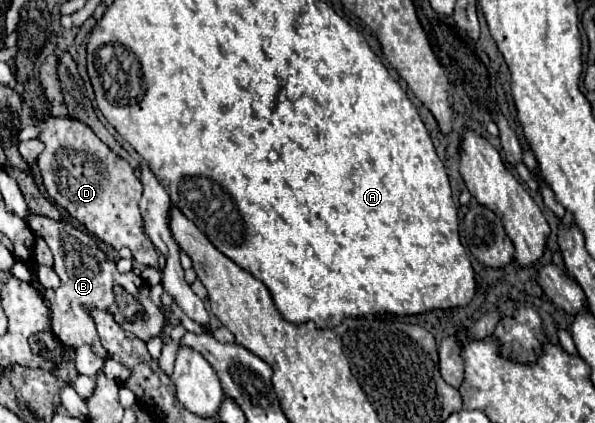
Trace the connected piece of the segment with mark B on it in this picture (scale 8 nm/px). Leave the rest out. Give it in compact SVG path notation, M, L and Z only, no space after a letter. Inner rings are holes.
M29 215L27 223L29 223L29 227L35 235L45 239L45 243L49 245L49 249L55 257L53 269L59 275L61 285L59 285L59 289L45 293L45 301L49 303L49 309L51 309L51 331L55 333L55 337L61 343L65 343L69 347L81 347L81 345L89 343L89 347L93 347L93 351L97 351L97 355L103 357L105 351L103 351L103 345L97 337L95 321L89 315L89 309L101 309L101 311L111 313L121 329L133 333L143 343L147 343L153 337L159 337L159 333L163 329L163 323L165 323L165 317L163 317L163 311L151 301L149 285L139 275L135 275L133 271L119 273L115 269L115 263L111 263L105 257L105 253L97 247L93 237L87 235L85 231L81 231L79 227L71 225L71 223L53 221L53 219L47 219L47 217L37 217L37 215ZM115 285L121 285L127 293L131 293L143 305L143 309L147 313L147 321L137 319L133 323L127 323L121 317L119 307L115 303L115 295L113 295Z

